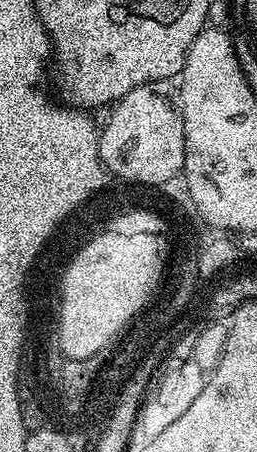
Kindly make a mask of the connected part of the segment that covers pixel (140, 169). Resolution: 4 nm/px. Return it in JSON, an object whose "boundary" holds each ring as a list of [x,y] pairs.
{"boundary":[[[156,85],[140,86],[119,101],[112,103],[108,111],[109,119],[105,122],[105,130],[100,131],[97,143],[99,156],[105,165],[106,171],[117,178],[122,178],[122,183],[138,182],[141,186],[155,186],[161,188],[165,182],[172,182],[184,171],[185,168],[185,133],[183,132],[183,116],[178,103],[173,102]]]}

